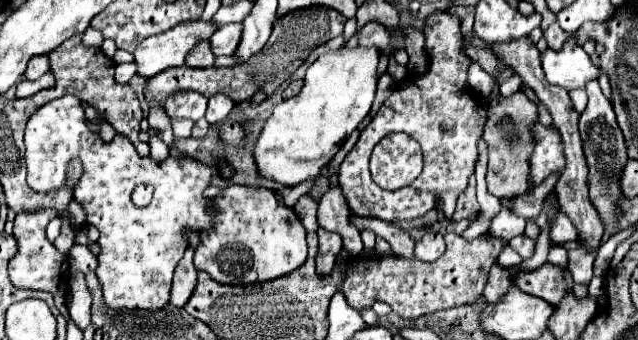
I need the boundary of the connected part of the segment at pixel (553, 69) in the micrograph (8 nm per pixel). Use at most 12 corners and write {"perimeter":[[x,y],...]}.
{"perimeter":[[577,38],[547,48],[541,66],[549,84],[585,88],[599,78]]}

